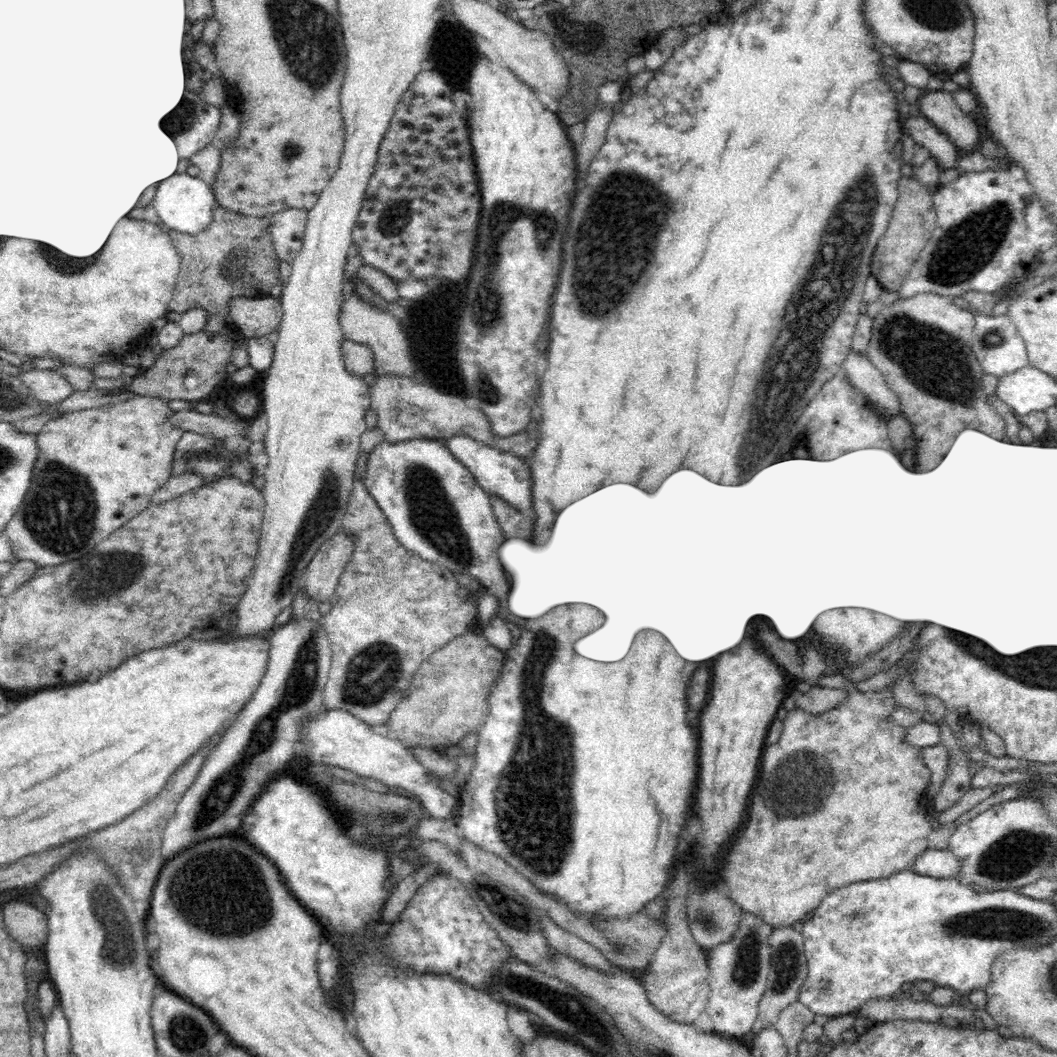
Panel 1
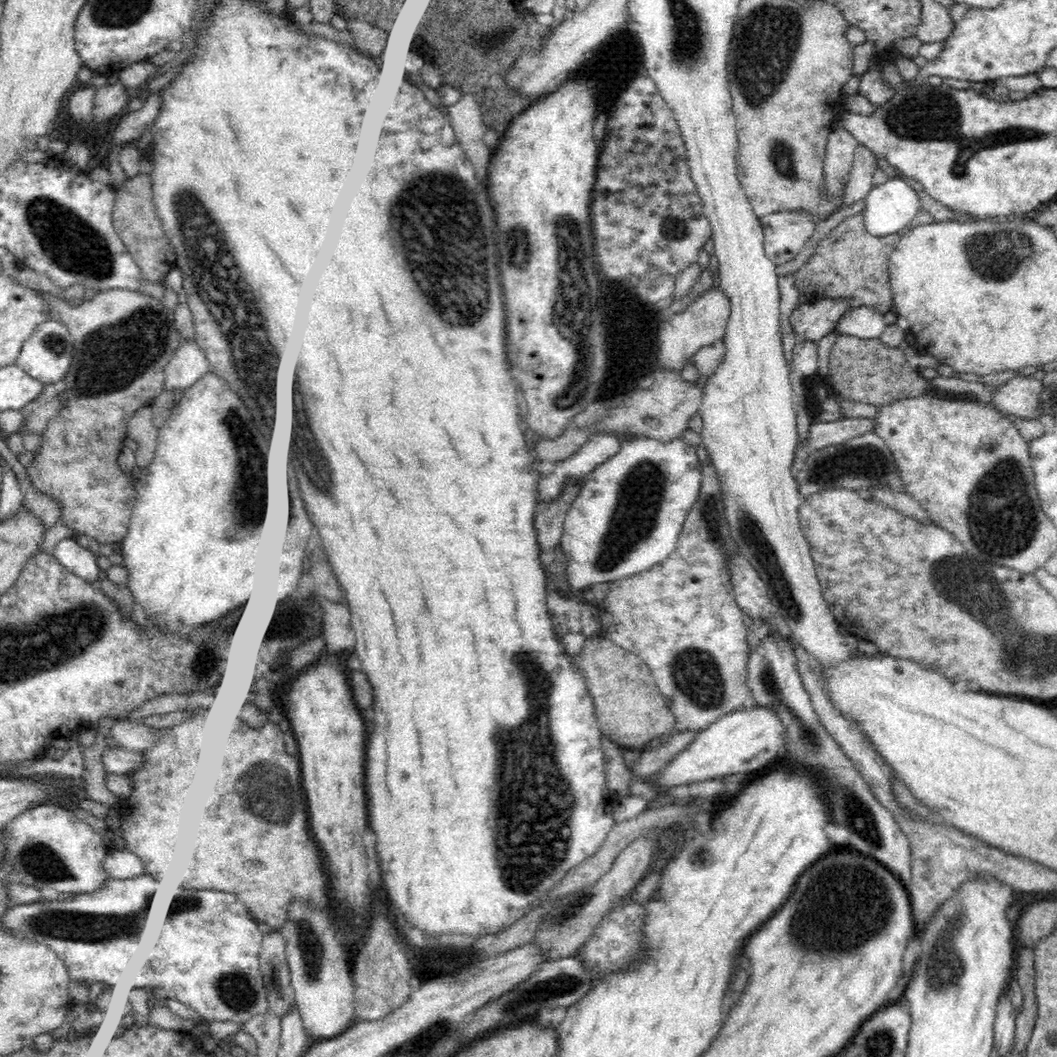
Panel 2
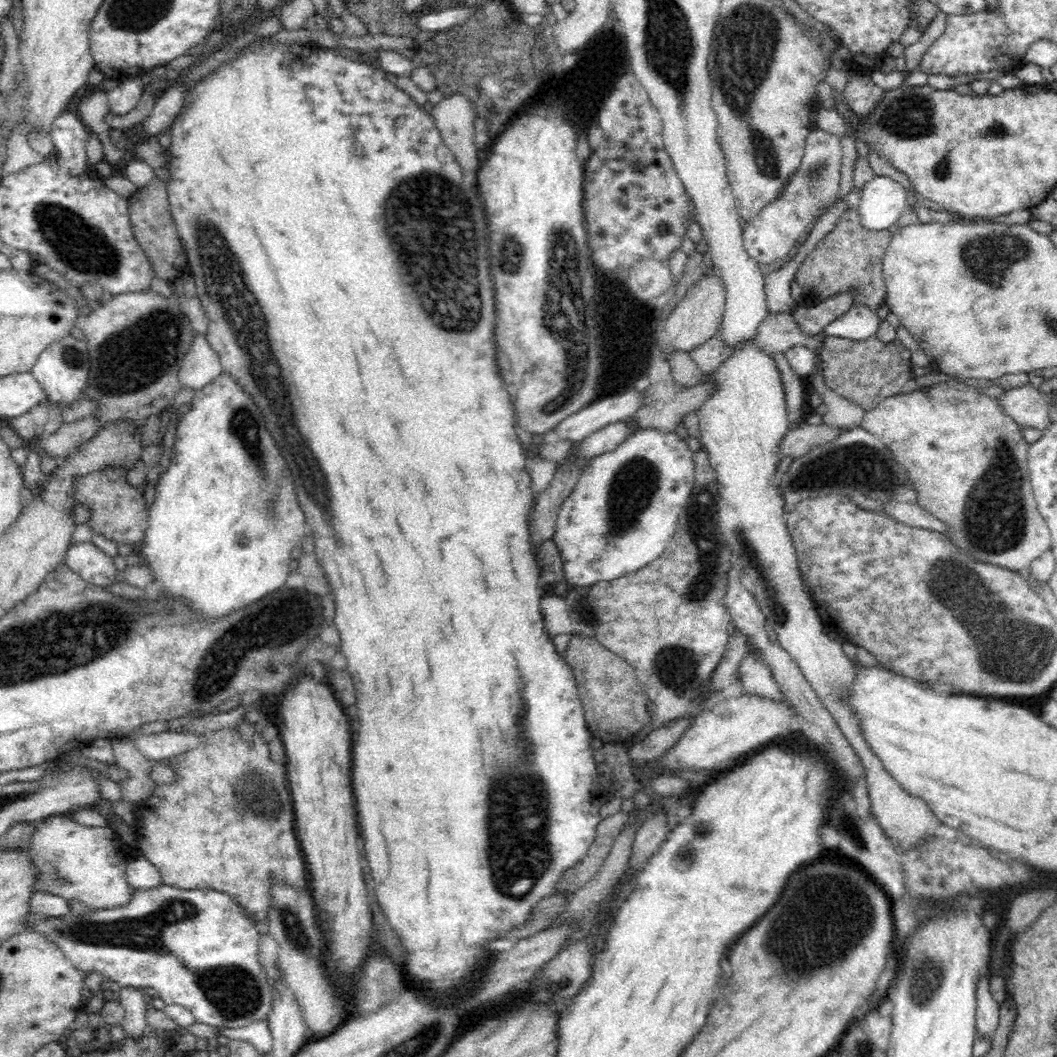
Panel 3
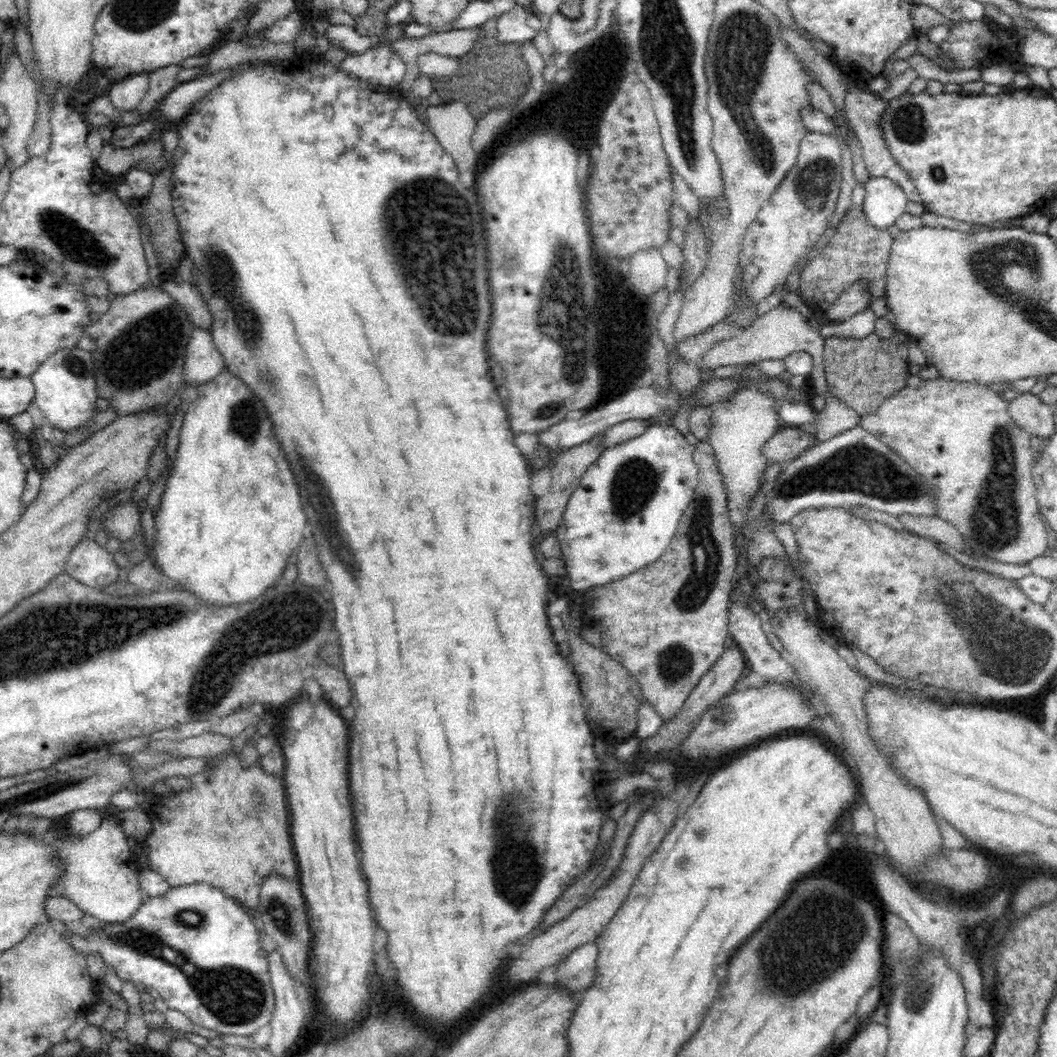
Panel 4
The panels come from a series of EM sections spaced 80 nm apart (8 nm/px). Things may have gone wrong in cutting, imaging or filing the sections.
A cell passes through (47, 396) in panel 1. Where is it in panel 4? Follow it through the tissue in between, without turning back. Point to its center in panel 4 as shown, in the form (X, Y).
(1036, 418)

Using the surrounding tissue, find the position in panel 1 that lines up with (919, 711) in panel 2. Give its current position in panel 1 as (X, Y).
(151, 707)

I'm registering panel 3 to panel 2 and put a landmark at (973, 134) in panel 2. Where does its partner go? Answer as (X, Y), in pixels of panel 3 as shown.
(957, 130)

